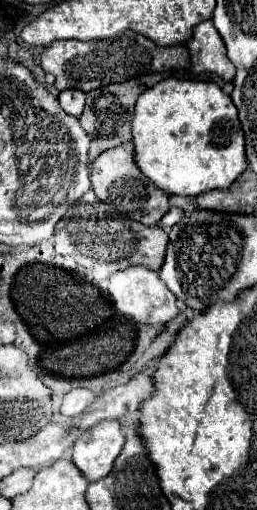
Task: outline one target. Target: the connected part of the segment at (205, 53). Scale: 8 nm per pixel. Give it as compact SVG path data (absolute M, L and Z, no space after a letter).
M212 20L200 22L186 46L190 50L192 72L214 72L224 82L230 82L234 78L234 66L226 56L224 40L220 38Z

